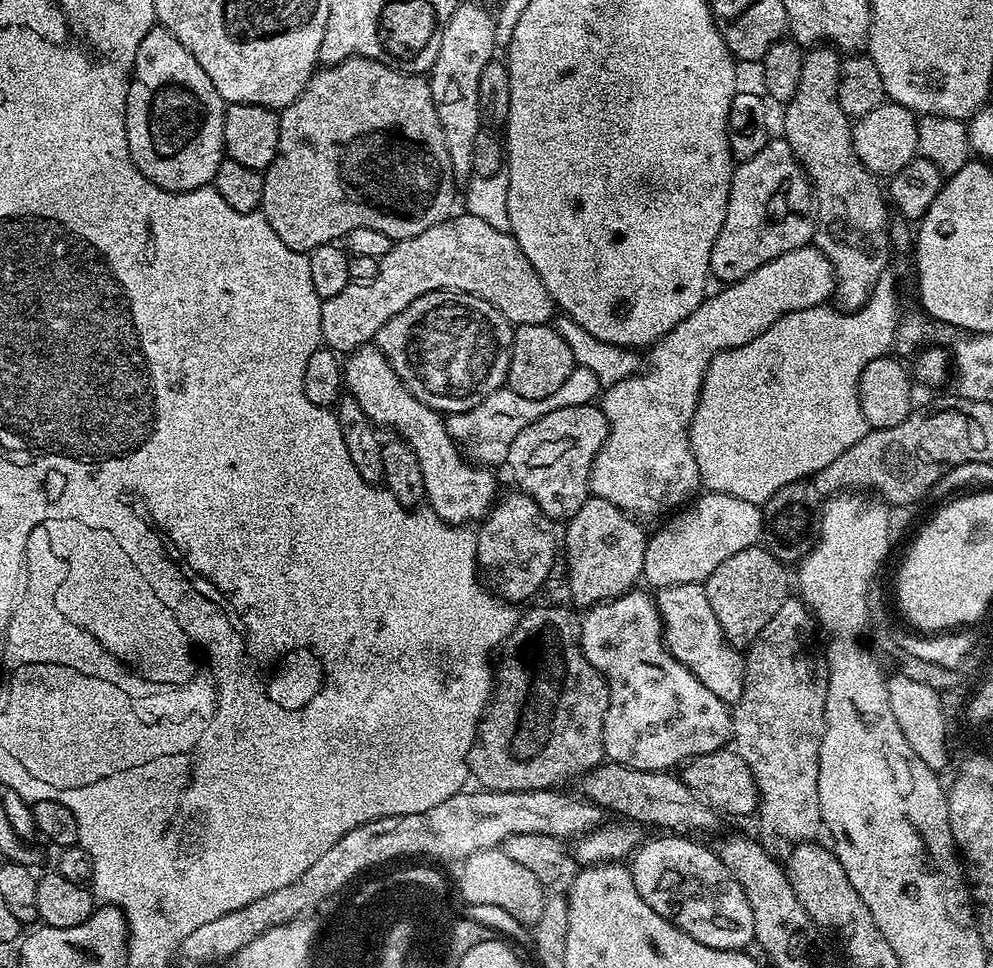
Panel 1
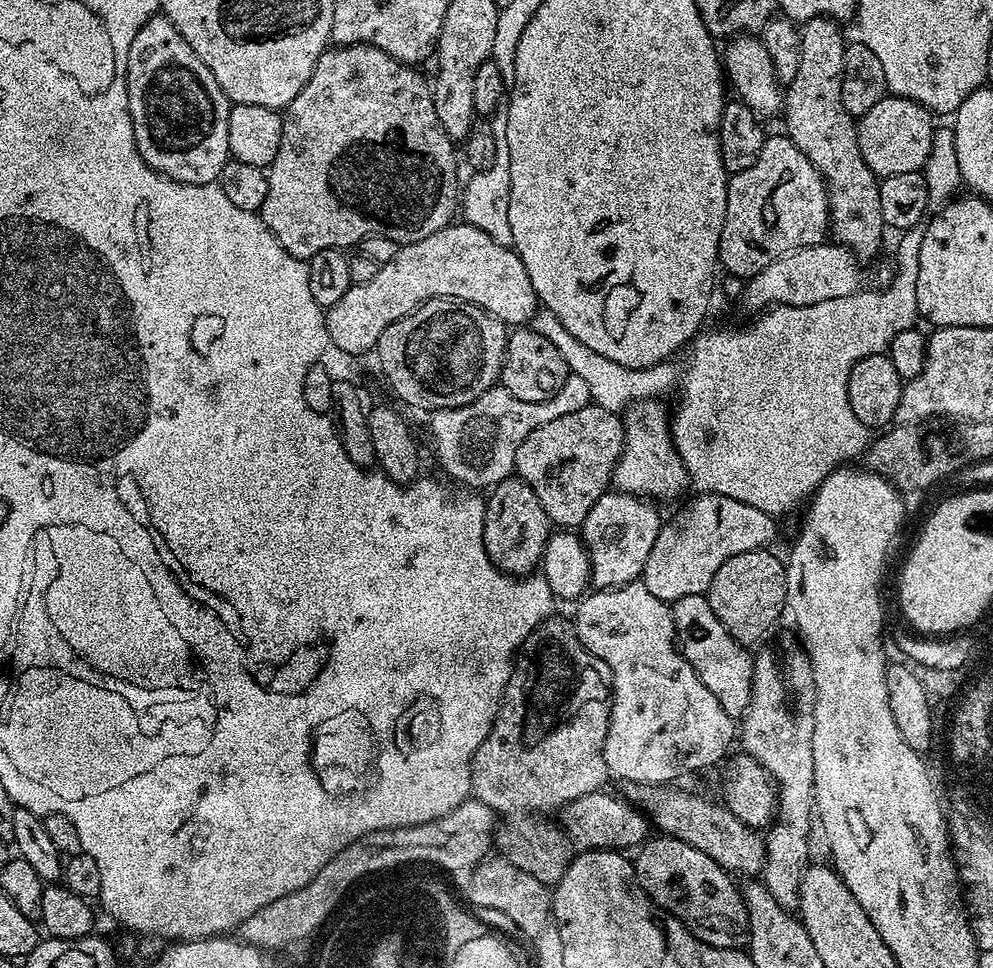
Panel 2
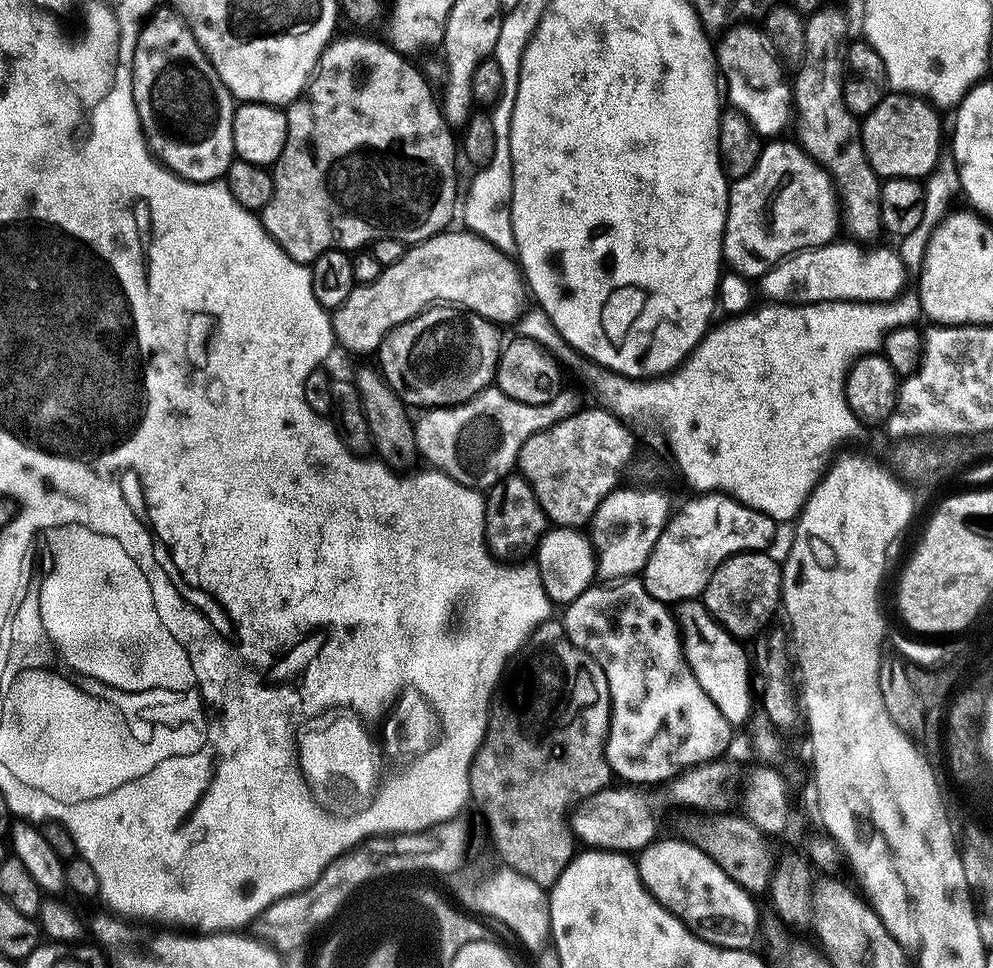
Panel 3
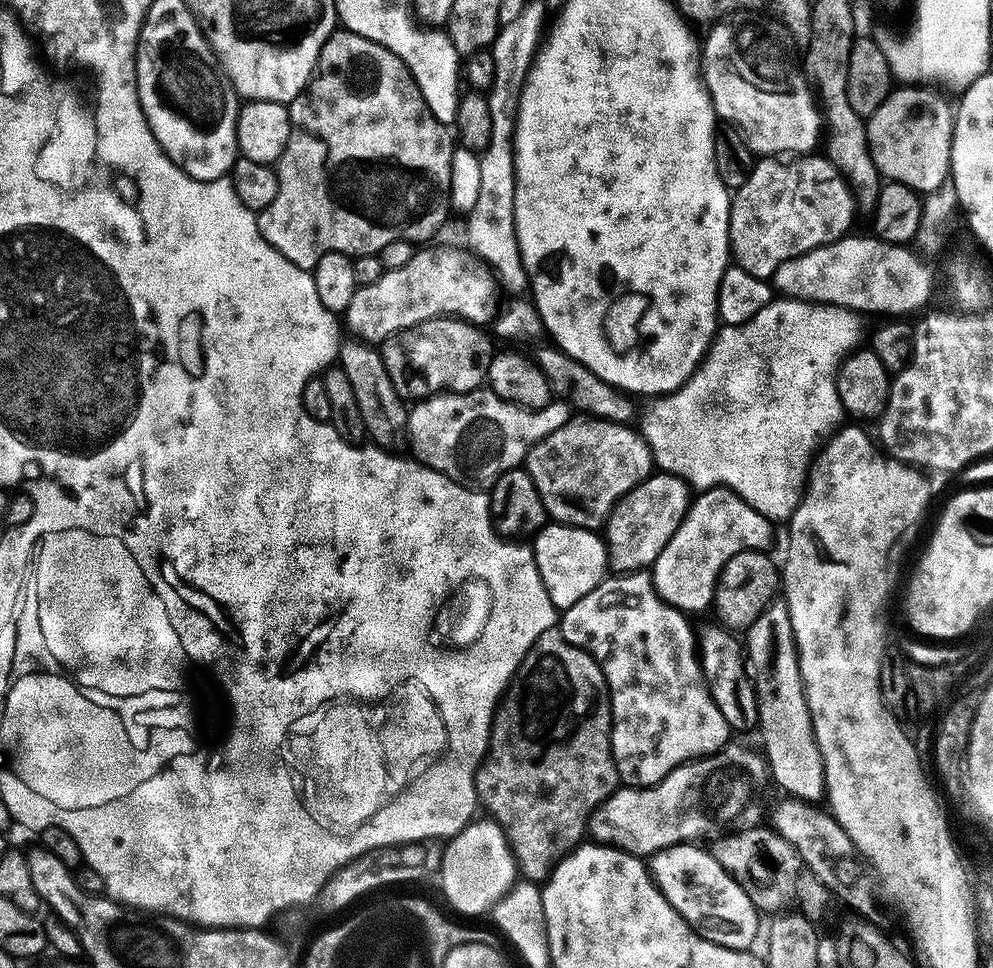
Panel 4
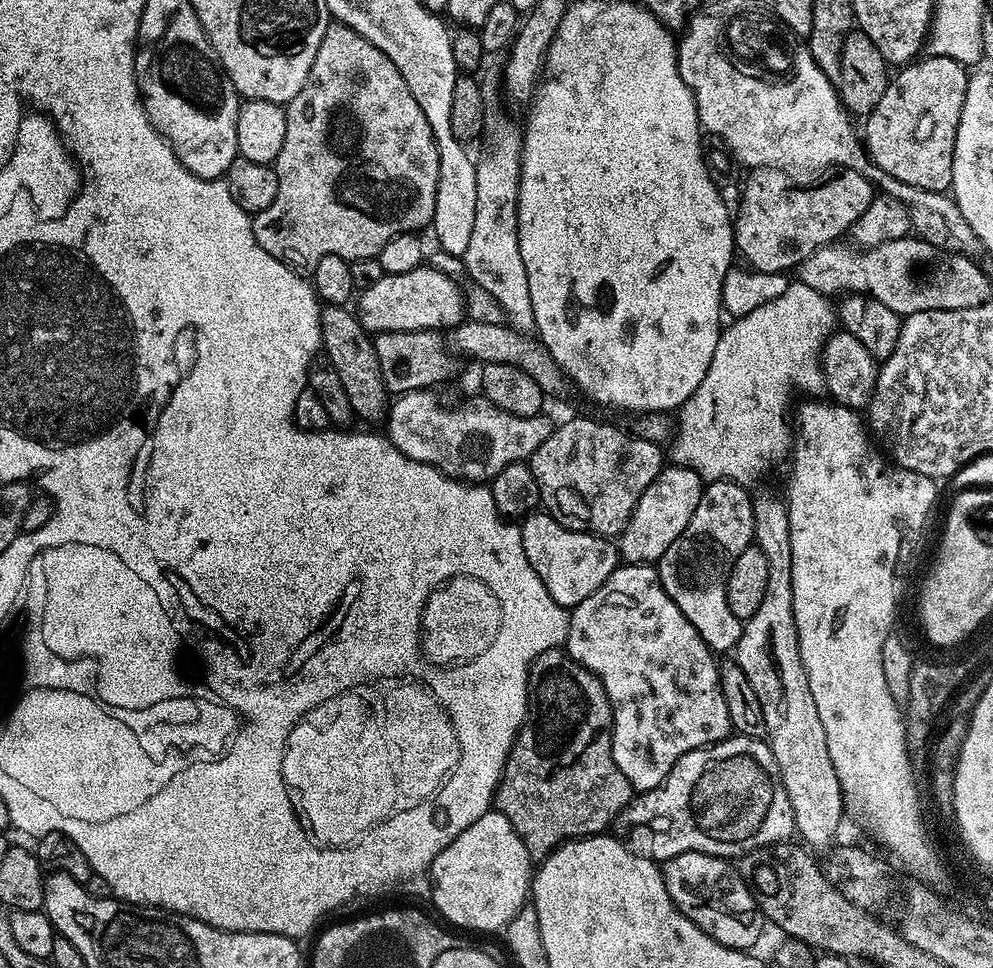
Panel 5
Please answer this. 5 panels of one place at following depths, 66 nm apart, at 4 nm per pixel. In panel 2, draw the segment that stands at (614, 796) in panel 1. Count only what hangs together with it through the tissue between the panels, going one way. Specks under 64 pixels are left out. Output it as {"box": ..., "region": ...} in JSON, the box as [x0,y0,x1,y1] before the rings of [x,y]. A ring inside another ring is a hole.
{"box":[626,784,766,878],"region":[[[655,784],[627,785],[626,796],[648,817],[651,827],[665,837],[689,844],[694,850],[706,854],[714,863],[729,874],[741,872],[744,878],[756,878],[764,871],[766,853],[761,833],[746,826],[723,803],[703,800],[692,792],[683,792],[680,786],[657,786]]]}

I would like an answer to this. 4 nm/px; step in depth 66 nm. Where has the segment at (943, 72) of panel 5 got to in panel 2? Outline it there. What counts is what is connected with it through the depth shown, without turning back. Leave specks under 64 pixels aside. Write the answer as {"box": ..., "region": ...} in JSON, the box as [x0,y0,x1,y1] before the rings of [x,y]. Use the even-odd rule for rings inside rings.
{"box":[856,94,934,178],"region":[[[891,94],[884,96],[882,102],[866,110],[866,114],[856,120],[858,150],[862,150],[866,166],[870,166],[877,178],[921,171],[931,156],[934,131],[932,120],[933,113],[918,102]]]}

